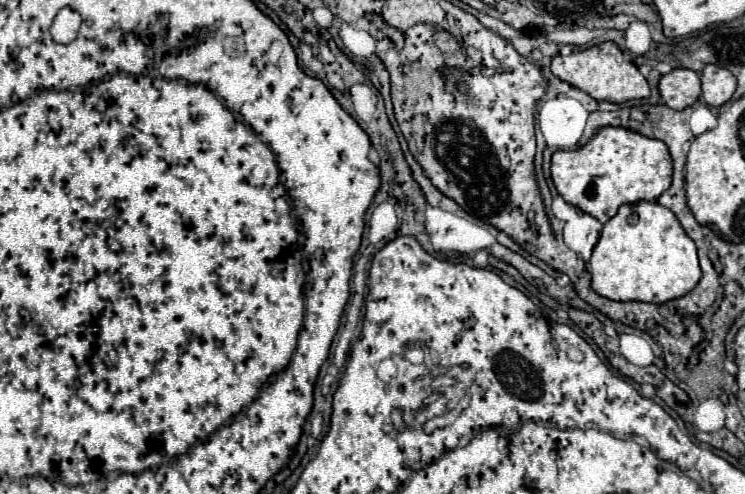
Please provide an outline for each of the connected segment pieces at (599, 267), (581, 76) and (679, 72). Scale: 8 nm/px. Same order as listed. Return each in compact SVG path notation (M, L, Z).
M658 202L622 206L618 214L604 224L590 258L590 274L594 292L604 298L652 304L664 304L688 294L702 276L694 240L684 232L674 212Z
M602 42L584 50L574 50L568 56L554 56L552 60L552 74L558 76L564 82L570 82L572 86L584 90L592 98L608 100L608 102L626 102L626 100L636 100L636 98L648 98L650 88L646 78L640 74L634 62L626 60L622 50L614 42Z
M676 68L660 78L662 102L674 110L684 110L700 98L700 76L688 68Z

